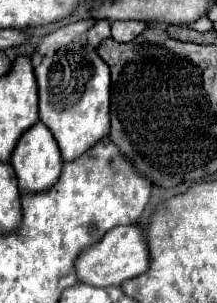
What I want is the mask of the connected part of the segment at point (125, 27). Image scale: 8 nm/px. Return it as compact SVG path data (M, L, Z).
M113 21L111 23L111 37L119 43L129 43L135 39L149 23L145 21Z

